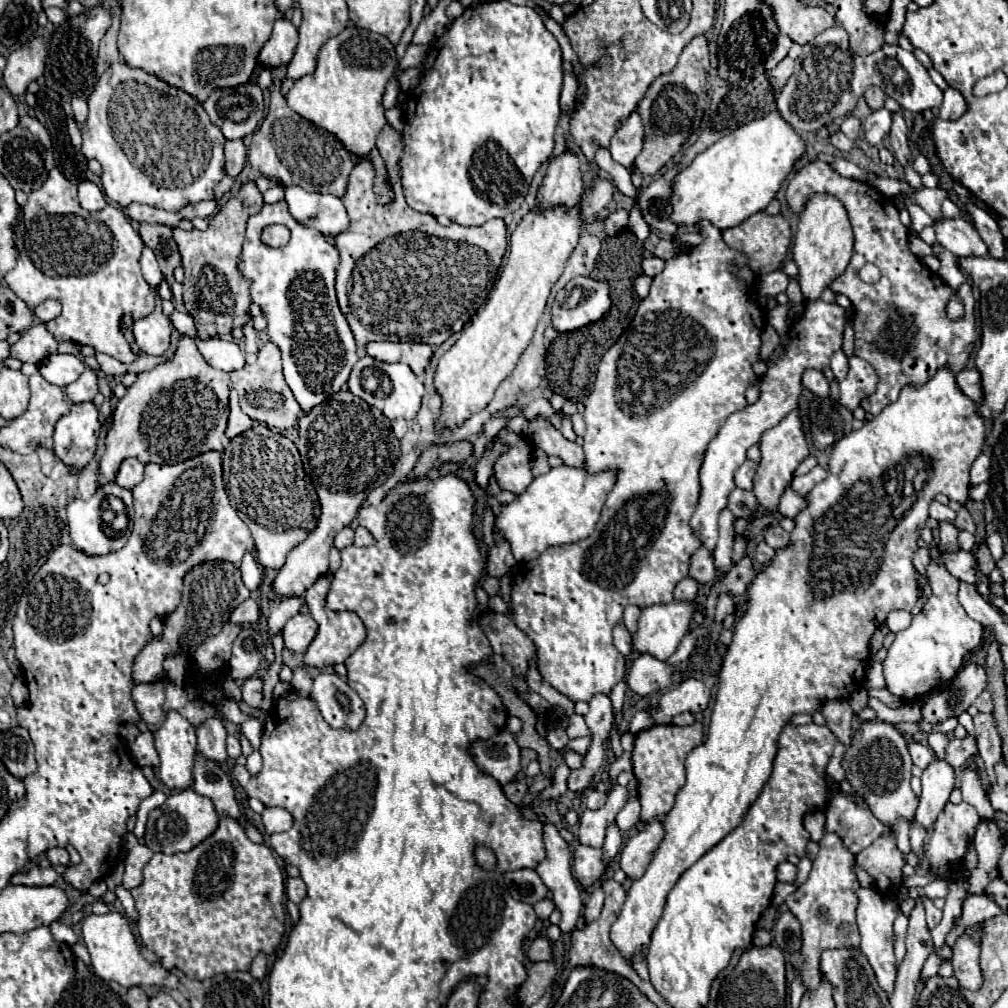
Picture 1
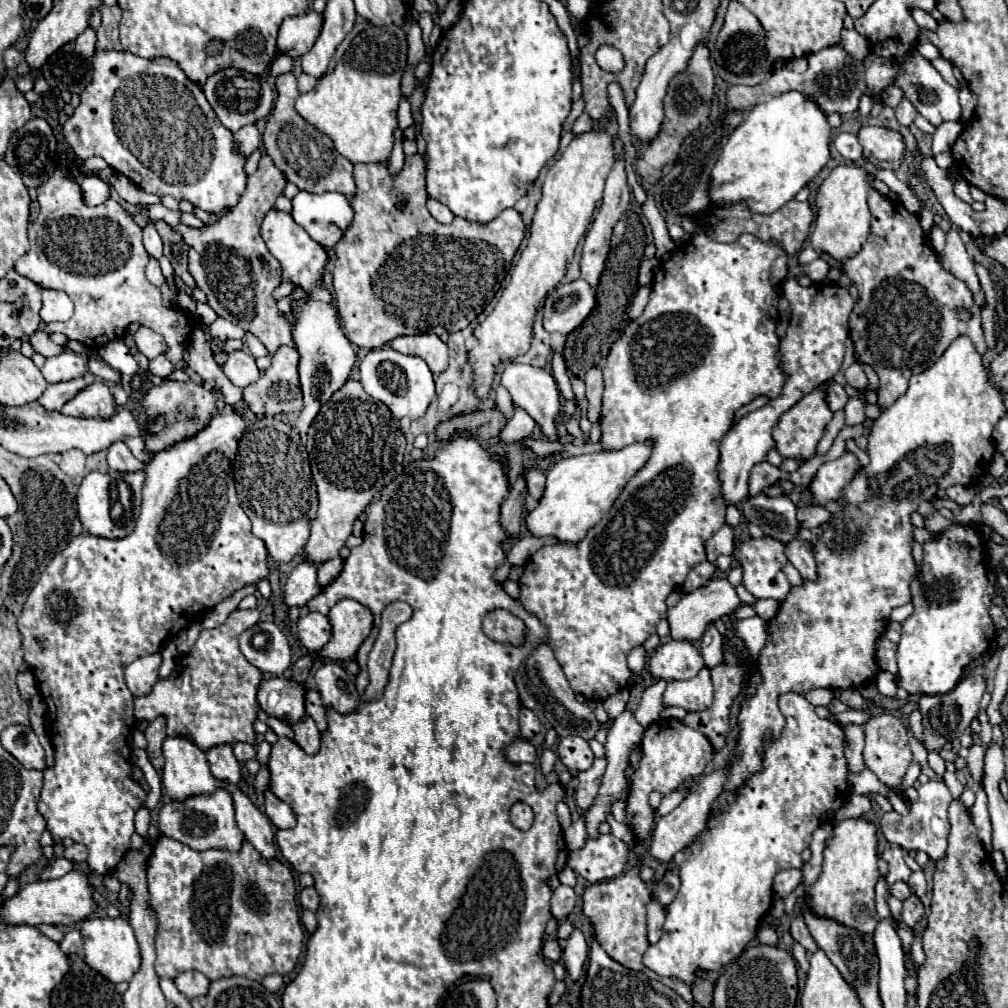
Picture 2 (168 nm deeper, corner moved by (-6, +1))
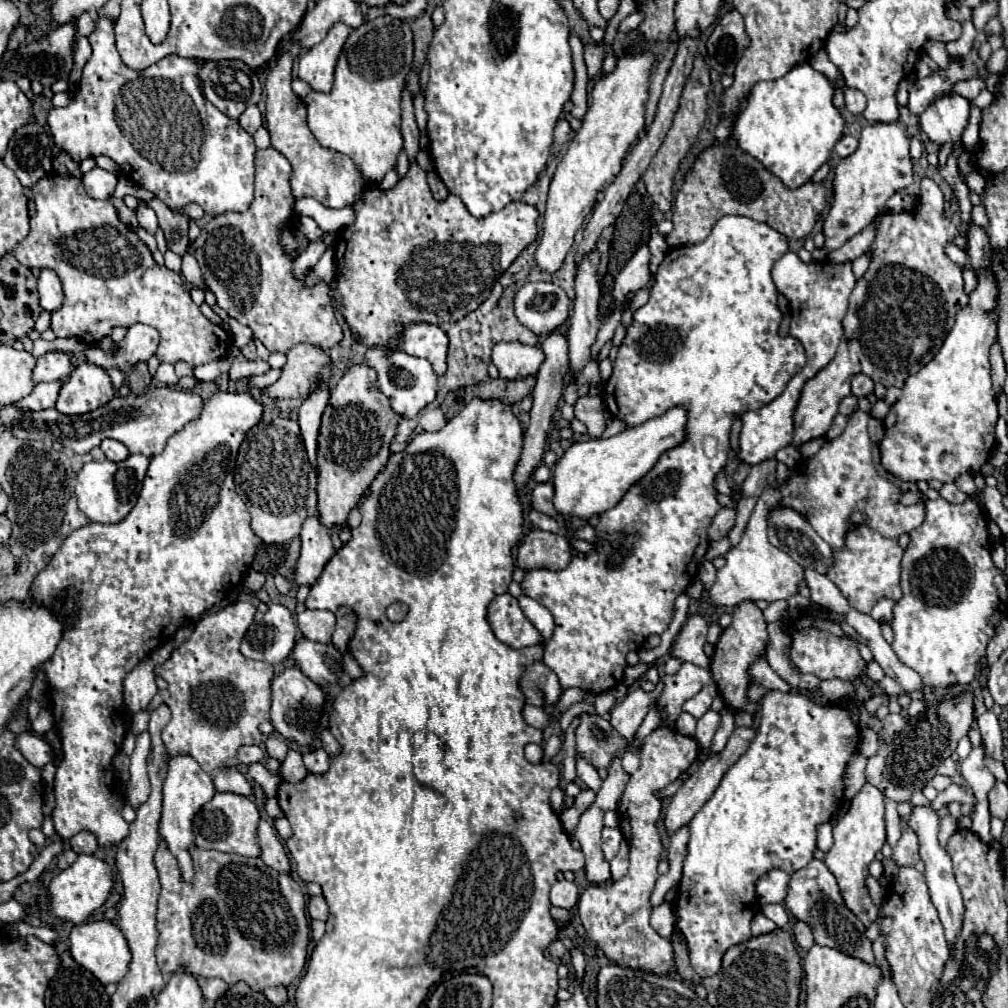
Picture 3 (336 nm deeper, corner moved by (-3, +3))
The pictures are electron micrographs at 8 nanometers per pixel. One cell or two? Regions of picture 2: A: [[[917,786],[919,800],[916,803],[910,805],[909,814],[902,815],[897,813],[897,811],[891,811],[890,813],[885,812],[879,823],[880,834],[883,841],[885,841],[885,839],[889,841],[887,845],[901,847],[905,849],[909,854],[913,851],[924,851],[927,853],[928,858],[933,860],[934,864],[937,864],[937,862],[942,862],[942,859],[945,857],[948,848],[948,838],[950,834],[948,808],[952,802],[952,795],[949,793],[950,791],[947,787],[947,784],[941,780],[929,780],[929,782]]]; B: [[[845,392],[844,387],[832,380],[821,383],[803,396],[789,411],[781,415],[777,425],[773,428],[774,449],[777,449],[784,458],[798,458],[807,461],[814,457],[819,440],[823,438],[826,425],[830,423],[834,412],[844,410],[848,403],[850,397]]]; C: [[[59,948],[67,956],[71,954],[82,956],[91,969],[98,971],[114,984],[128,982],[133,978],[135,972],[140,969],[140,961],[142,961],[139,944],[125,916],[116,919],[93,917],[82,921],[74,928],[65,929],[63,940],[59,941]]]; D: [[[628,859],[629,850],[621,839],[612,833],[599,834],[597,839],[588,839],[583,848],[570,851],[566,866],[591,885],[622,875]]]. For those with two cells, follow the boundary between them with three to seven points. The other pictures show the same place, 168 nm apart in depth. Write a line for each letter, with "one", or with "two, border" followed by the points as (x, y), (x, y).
A: one
B: two, border (831, 381), (826, 387), (826, 401), (828, 407), (833, 412)
C: two, border (78, 926), (77, 928), (82, 937), (83, 956)
D: one

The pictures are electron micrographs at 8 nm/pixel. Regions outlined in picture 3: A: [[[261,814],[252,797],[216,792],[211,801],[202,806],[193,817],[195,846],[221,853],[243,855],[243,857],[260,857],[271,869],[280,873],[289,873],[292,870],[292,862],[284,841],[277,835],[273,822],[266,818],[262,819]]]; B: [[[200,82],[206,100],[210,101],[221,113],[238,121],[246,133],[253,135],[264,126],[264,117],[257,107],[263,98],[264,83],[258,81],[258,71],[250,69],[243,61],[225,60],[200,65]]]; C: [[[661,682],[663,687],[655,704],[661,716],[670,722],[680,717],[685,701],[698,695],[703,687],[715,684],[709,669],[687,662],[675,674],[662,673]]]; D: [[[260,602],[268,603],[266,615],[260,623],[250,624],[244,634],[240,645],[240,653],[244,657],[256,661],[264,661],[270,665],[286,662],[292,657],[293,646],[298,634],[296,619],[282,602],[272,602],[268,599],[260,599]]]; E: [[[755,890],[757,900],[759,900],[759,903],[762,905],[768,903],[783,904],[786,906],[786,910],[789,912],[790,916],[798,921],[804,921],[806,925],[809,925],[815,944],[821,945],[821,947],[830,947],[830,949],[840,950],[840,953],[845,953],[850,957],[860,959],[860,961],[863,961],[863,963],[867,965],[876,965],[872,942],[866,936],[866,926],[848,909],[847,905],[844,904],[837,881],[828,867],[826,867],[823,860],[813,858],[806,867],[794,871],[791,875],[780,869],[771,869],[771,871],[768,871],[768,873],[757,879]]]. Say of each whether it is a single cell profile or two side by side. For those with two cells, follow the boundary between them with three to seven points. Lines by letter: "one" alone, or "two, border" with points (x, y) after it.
A: two, border (261, 818), (257, 822), (255, 831), (256, 841), (259, 846), (259, 856)
B: two, border (256, 105), (250, 104), (236, 119)
C: one
D: one
E: two, border (790, 875), (787, 889), (783, 903)

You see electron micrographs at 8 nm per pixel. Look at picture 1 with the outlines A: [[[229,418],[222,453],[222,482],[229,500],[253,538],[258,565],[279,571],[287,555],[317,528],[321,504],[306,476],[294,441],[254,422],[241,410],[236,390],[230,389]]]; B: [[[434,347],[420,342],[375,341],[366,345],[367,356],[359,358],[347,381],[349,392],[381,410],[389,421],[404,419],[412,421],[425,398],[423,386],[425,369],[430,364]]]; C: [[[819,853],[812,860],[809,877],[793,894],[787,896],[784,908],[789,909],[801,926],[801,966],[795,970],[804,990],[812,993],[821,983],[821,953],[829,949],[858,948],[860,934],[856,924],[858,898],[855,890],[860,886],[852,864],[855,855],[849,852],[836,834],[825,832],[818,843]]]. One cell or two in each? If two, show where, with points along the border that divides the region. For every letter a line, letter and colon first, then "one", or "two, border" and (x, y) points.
A: two, border (254, 422), (238, 435), (226, 440)
B: two, border (367, 356), (369, 355), (380, 361), (404, 363), (421, 380)
C: one

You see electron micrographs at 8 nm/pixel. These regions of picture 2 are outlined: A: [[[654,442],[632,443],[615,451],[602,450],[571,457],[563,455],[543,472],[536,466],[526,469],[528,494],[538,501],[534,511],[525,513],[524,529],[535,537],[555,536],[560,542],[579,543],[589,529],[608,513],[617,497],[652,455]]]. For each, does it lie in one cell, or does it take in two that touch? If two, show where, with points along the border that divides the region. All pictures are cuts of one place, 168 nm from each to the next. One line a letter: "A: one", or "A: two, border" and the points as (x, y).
A: two, border (545, 472), (545, 488), (538, 502)

